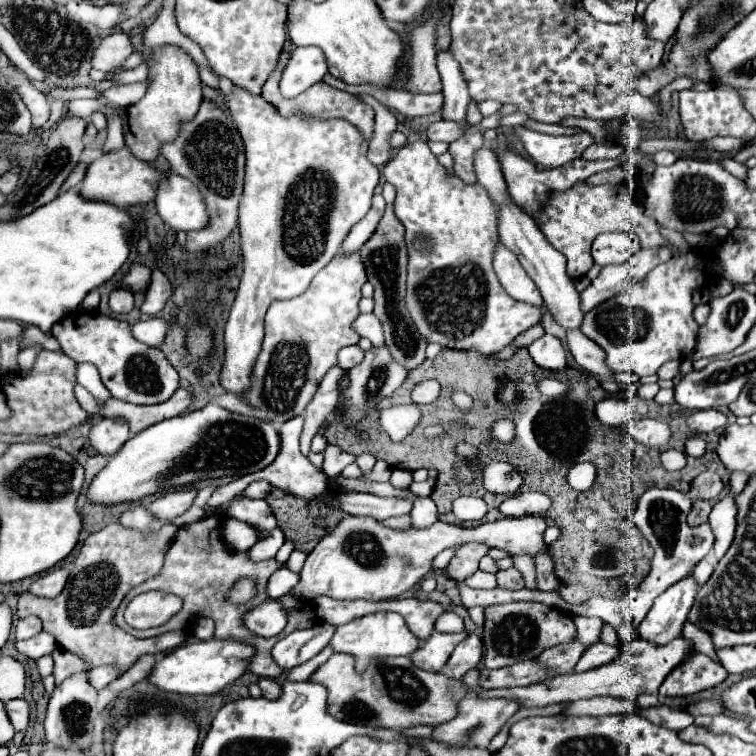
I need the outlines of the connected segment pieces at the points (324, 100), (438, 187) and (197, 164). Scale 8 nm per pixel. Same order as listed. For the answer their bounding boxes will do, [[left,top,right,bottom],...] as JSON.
[[262,51,374,139],[384,141,542,355],[160,99,244,253]]

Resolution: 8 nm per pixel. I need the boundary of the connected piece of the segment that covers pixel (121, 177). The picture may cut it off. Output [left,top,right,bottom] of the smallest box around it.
[76,147,168,207]

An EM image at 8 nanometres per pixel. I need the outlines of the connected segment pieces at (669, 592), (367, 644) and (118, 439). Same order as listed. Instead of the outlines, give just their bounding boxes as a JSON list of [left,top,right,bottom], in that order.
[[638,573,698,643],[330,613,420,673],[90,419,130,457]]

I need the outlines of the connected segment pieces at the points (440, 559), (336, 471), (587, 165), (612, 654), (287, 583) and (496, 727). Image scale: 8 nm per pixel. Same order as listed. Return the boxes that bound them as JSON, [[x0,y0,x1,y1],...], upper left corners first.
[[434,545,460,569],[322,445,354,477],[494,145,622,215],[574,643,622,673],[266,569,298,597],[432,669,520,747]]

